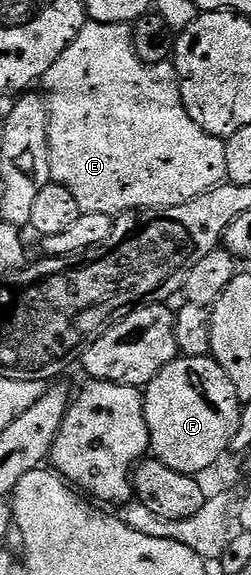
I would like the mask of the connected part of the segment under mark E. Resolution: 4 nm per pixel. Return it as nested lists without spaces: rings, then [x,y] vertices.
[[[86,22],[79,30],[75,42],[59,54],[55,66],[47,70],[43,78],[45,92],[43,99],[49,111],[49,179],[54,184],[63,186],[75,194],[75,202],[79,202],[82,212],[98,212],[104,216],[118,217],[122,214],[144,210],[146,208],[170,208],[183,206],[183,202],[191,202],[191,198],[199,198],[199,194],[209,192],[218,184],[226,183],[227,154],[225,140],[219,136],[207,134],[187,114],[181,97],[181,84],[177,81],[177,69],[172,63],[145,64],[133,49],[133,29],[127,24],[95,24]]]

